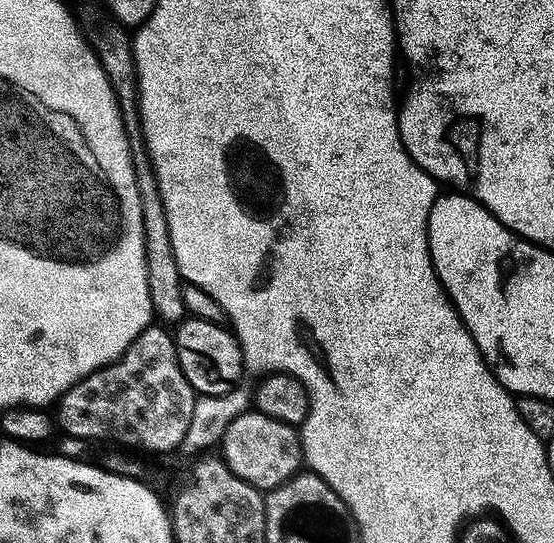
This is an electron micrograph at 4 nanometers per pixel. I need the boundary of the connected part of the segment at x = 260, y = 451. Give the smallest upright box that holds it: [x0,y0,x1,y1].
[222,411,304,493]

